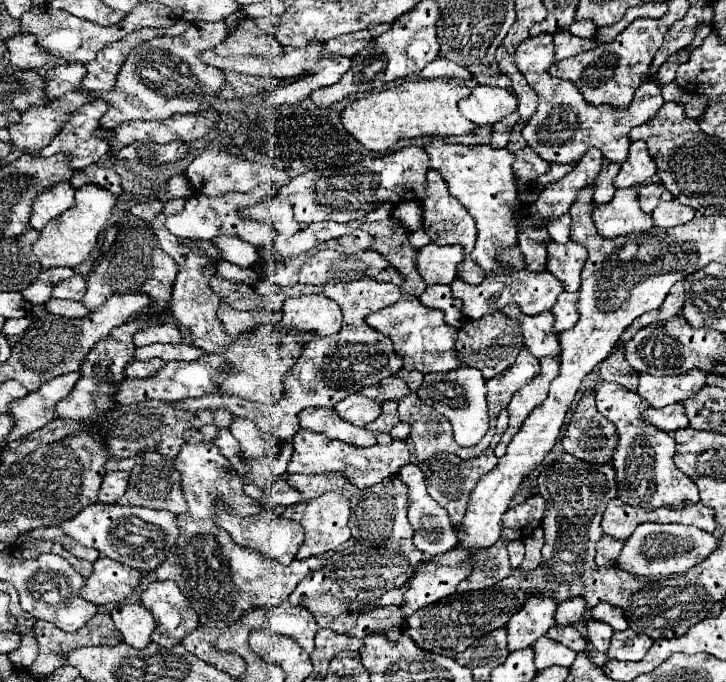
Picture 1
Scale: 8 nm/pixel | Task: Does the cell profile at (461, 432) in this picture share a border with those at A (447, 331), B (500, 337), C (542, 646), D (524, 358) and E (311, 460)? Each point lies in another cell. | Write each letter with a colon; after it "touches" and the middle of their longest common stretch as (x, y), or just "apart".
A: touches (444, 371)
B: touches (478, 369)
C: apart
D: touches (486, 399)
E: apart

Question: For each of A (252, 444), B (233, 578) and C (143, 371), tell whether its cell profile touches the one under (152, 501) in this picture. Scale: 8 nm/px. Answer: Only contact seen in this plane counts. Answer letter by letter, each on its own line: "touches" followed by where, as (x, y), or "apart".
A: apart
B: touches (180, 487)
C: apart

